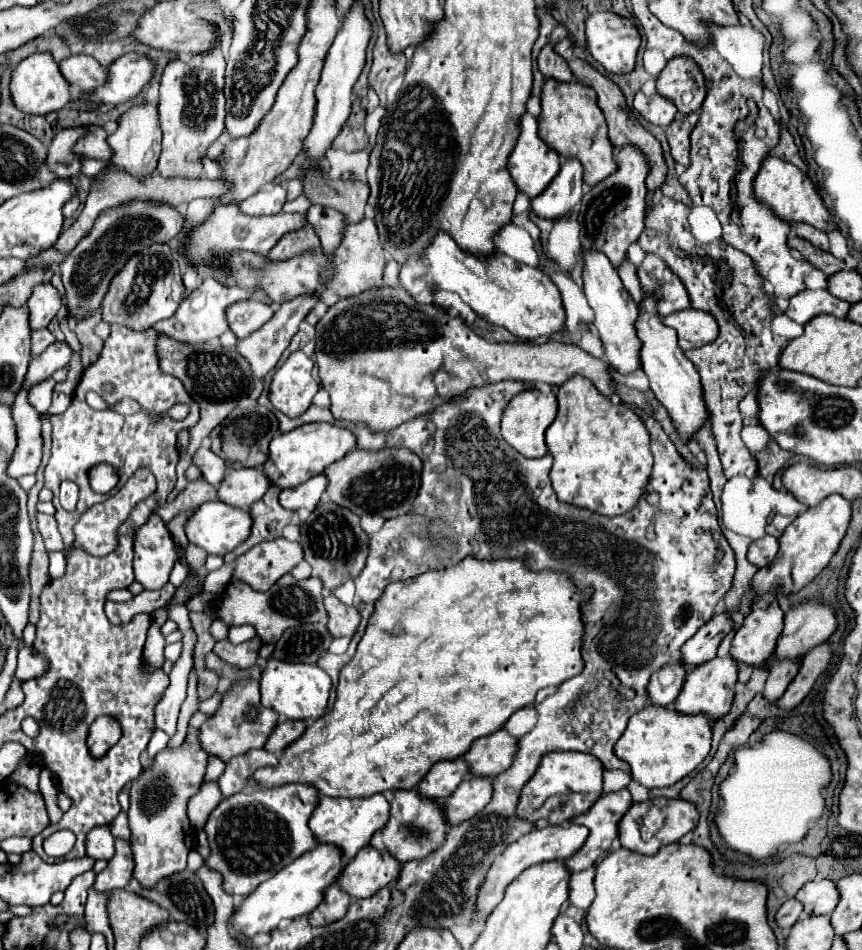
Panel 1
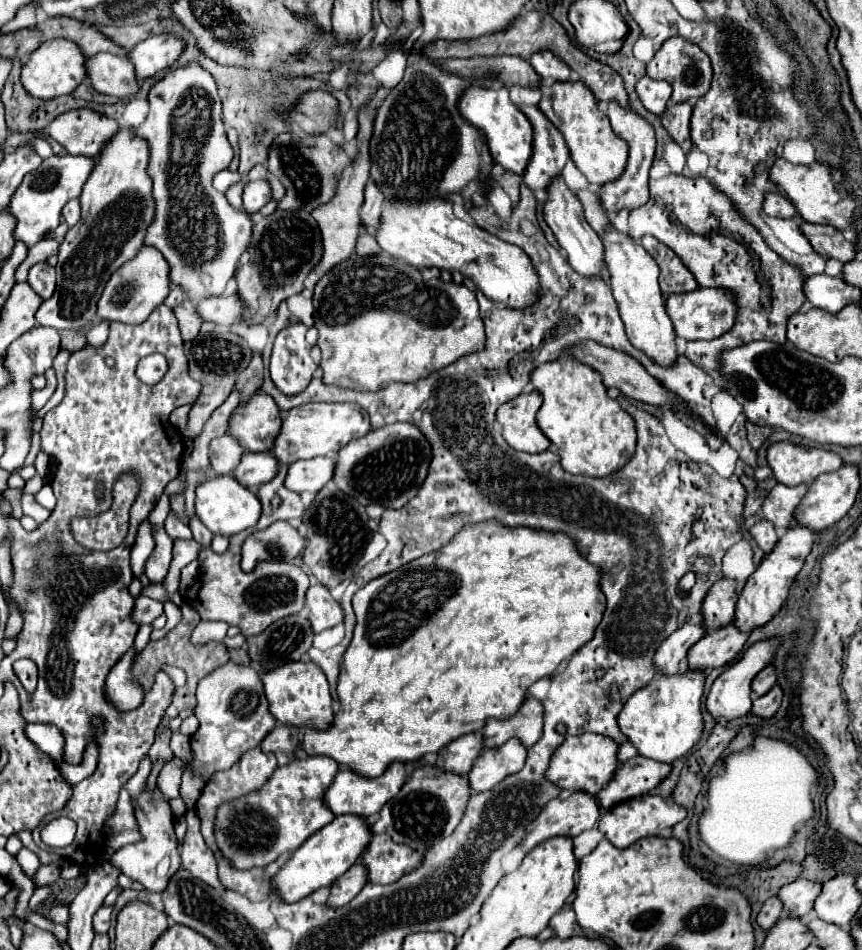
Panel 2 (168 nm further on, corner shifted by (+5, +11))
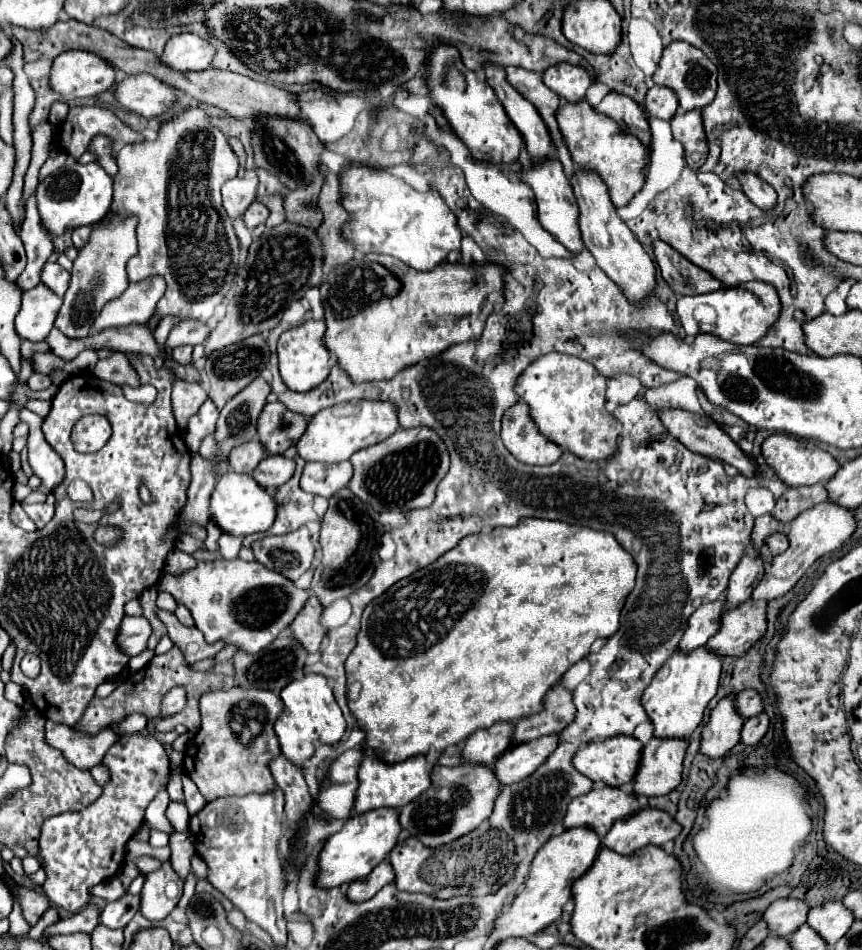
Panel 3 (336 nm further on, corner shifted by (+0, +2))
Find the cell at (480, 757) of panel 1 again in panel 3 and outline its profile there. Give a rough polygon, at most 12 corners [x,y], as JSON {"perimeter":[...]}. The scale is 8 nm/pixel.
{"perimeter":[[558,682],[540,712],[516,722],[516,742],[558,734],[574,720],[572,690]]}

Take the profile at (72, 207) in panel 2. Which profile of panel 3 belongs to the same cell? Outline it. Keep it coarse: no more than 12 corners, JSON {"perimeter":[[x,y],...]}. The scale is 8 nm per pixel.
{"perimeter":[[90,226],[72,232],[72,242],[78,250],[88,242]]}

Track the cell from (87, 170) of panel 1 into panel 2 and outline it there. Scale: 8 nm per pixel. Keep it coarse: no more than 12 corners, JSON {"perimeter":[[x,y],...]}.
{"perimeter":[[31,139],[33,149],[43,157],[53,157],[53,147],[45,139]]}

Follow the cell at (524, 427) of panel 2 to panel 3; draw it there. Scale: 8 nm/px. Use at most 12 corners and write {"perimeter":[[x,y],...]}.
{"perimeter":[[522,400],[504,412],[500,438],[524,464],[546,466],[562,456],[538,434]]}

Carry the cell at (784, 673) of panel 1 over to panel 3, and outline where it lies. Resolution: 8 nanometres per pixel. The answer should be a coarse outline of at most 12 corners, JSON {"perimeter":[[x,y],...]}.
{"perimeter":[[742,690],[734,698],[734,708],[742,718],[762,712],[756,690]]}

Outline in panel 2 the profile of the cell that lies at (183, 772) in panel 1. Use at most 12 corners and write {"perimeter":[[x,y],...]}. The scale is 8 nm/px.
{"perimeter":[[169,797],[133,799],[143,839],[109,861],[161,893],[181,867]]}

